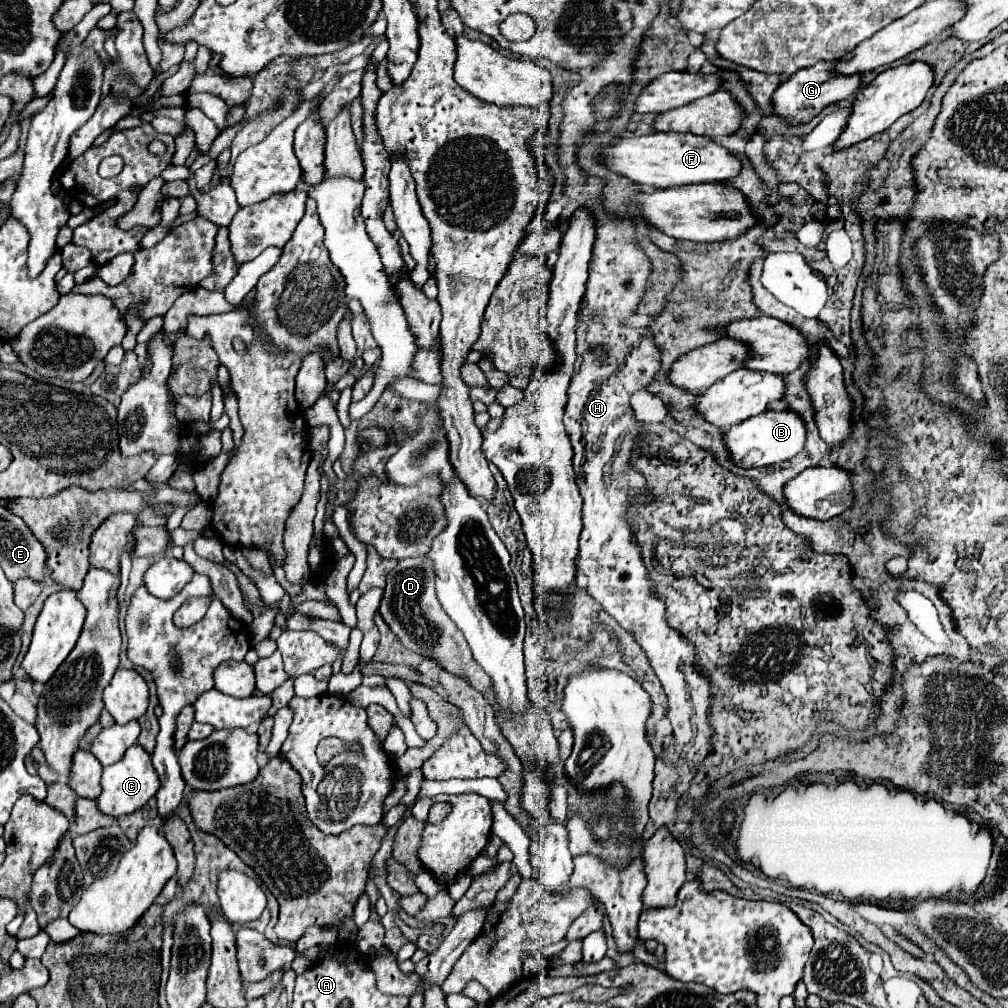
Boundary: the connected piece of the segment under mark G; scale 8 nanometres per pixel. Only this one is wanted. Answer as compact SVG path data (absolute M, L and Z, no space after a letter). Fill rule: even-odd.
M818 62L818 64L814 64L814 66L806 68L806 70L798 70L784 84L780 84L776 88L776 92L772 94L774 114L780 116L782 120L786 120L792 126L808 124L826 106L838 104L840 100L846 100L846 98L850 98L850 96L854 96L858 92L860 76L858 78L830 78L830 74L826 74L826 66L830 66L830 62Z

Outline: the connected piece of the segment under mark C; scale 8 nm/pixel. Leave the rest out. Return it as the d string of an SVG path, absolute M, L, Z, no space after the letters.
M134 744L132 748L126 750L126 754L122 756L120 762L104 768L100 786L102 786L102 794L98 796L96 804L102 814L118 818L118 816L132 814L134 810L142 808L158 792L158 776L154 774L150 754L146 754L146 750L142 750L142 746Z

